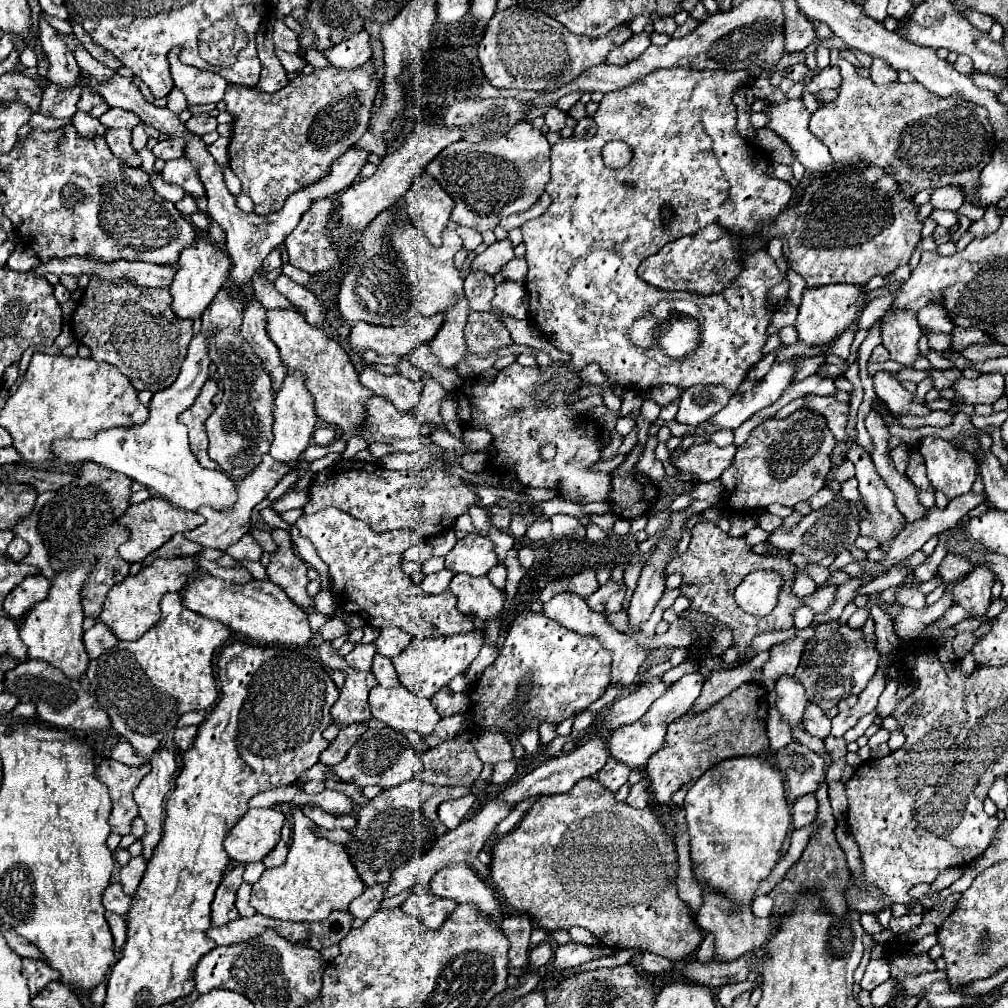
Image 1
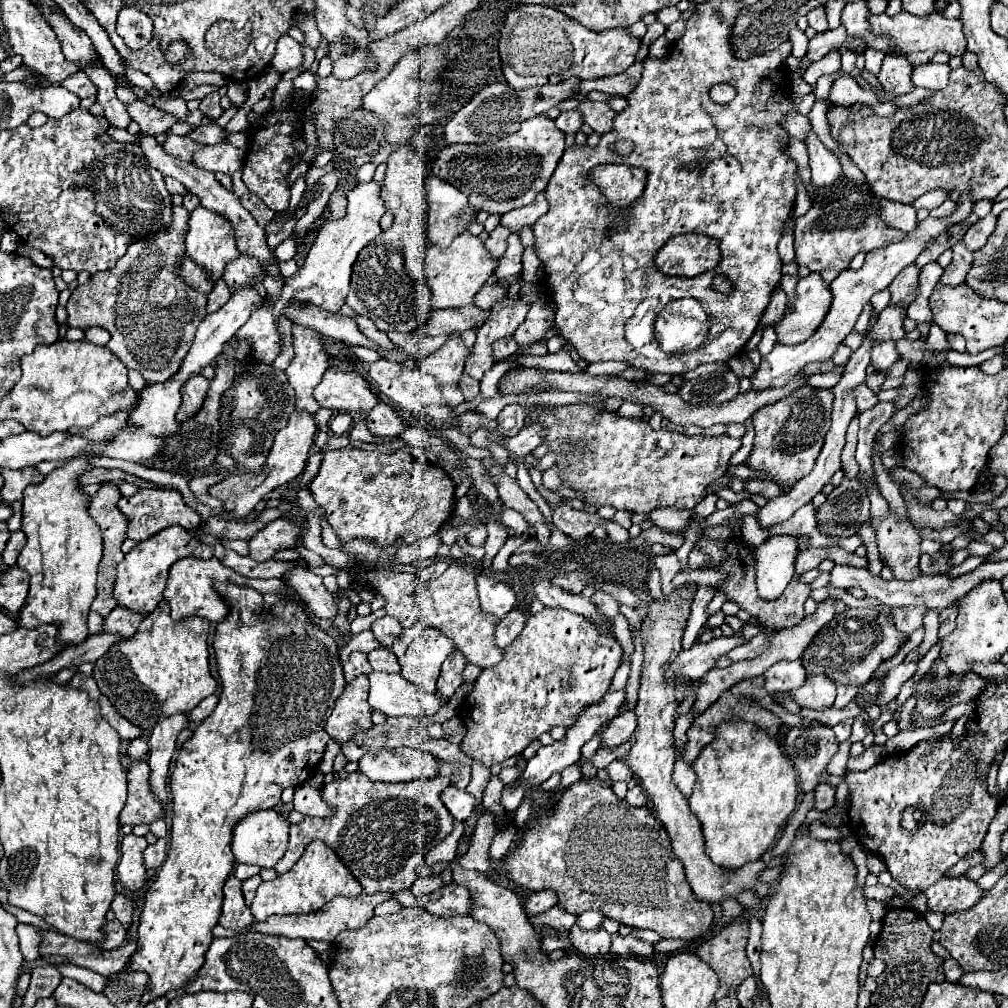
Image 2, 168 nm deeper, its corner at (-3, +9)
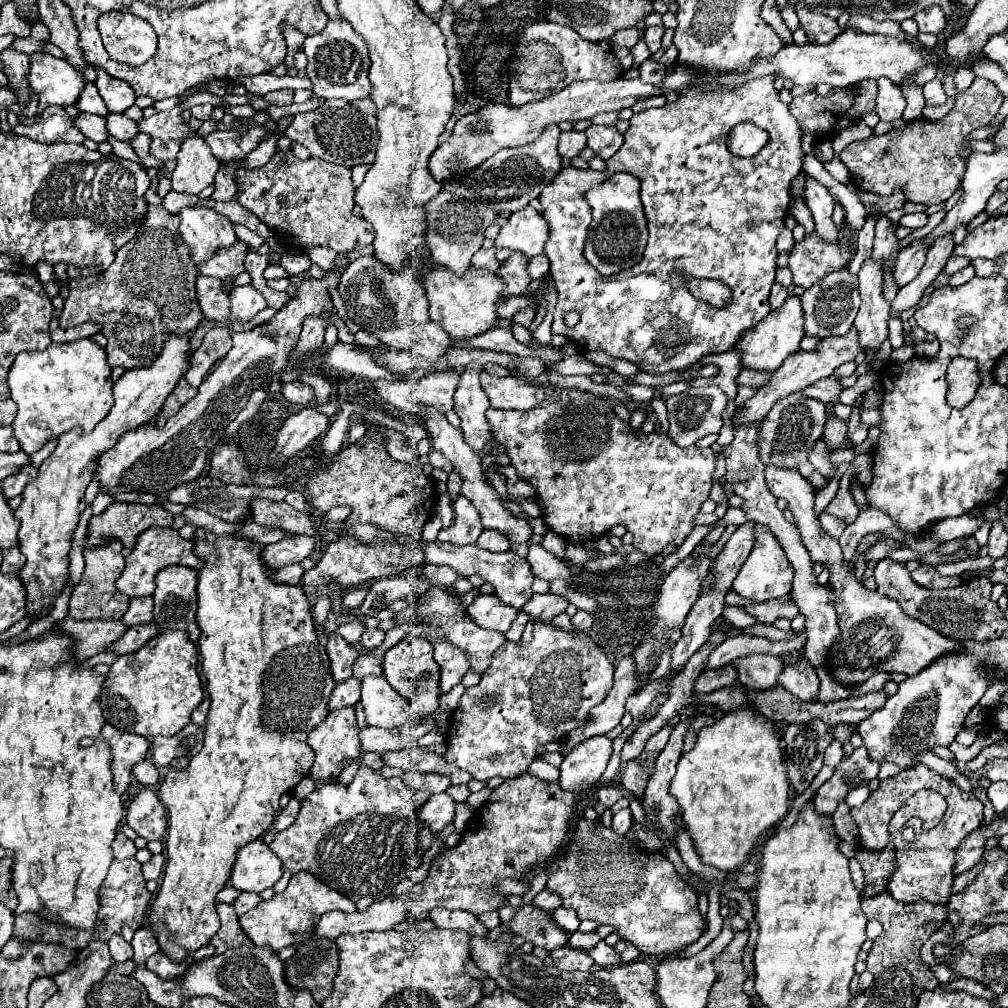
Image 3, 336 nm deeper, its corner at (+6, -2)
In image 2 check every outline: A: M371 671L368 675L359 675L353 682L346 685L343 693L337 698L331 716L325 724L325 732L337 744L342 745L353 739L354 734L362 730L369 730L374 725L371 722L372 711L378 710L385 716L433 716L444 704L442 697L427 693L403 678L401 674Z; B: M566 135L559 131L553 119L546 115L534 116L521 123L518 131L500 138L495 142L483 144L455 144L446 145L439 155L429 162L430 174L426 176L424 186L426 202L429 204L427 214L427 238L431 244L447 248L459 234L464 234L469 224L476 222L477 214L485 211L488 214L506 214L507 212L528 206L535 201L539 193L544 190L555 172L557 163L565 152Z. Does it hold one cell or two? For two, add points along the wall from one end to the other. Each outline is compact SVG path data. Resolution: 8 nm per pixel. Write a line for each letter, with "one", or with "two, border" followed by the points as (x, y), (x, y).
A: two, border (368, 675), (367, 702), (372, 710)
B: two, border (430, 174), (434, 174), (460, 189), (467, 196), (467, 201), (480, 210)

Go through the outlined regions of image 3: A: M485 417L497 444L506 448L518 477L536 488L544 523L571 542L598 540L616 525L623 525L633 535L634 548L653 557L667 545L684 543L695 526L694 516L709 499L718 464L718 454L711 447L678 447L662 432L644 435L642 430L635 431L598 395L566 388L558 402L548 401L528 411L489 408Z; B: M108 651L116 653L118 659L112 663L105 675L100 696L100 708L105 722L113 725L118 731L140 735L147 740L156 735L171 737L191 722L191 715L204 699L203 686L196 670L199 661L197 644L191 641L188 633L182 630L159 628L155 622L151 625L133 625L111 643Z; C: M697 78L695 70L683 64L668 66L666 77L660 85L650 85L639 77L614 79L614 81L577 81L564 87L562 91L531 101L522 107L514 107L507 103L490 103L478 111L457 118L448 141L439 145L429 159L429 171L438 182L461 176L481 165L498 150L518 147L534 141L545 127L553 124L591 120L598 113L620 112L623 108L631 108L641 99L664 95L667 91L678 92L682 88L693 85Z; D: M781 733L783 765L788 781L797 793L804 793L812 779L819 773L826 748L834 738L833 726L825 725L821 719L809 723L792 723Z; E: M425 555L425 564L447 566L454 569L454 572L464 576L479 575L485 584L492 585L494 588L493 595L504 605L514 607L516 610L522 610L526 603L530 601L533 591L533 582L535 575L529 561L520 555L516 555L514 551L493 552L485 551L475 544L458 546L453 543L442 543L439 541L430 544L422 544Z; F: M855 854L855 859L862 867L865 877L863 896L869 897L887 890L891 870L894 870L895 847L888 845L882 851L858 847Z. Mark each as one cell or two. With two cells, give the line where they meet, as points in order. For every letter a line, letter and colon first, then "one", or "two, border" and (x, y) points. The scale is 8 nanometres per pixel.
A: one
B: two, border (160, 629), (134, 652), (118, 656)
C: one
D: one
E: one
F: one

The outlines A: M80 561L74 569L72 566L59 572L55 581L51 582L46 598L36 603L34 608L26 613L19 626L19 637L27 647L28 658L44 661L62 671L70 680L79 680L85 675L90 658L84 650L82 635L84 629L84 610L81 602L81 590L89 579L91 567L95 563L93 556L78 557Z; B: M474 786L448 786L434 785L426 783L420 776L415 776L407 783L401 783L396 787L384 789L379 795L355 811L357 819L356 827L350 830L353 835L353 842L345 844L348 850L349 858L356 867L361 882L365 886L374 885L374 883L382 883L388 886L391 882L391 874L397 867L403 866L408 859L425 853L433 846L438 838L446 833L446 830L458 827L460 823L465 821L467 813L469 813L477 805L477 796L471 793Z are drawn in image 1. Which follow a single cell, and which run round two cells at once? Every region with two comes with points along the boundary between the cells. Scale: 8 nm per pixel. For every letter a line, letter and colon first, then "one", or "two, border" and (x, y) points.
A: one
B: two, border (470, 792), (458, 798), (445, 800), (437, 808), (439, 821), (447, 829)

